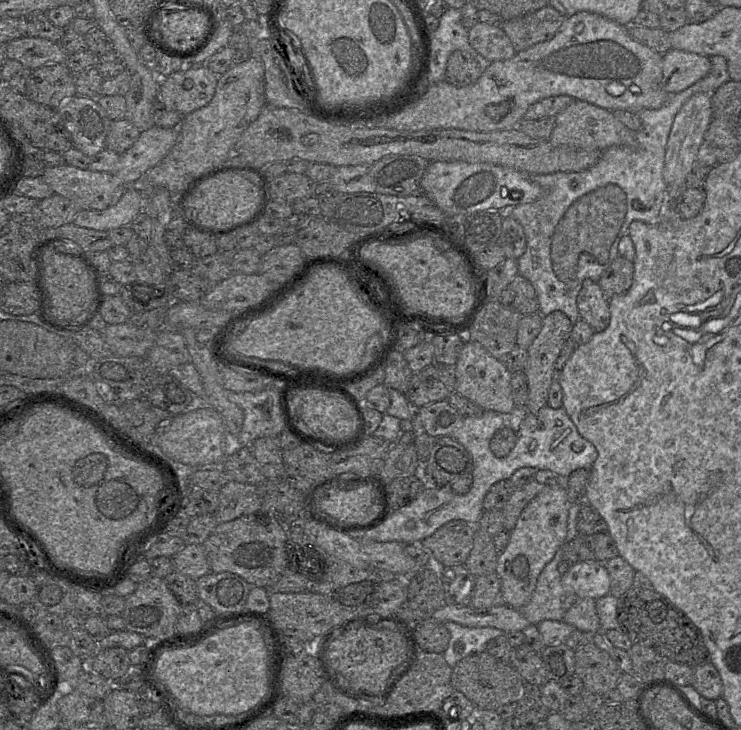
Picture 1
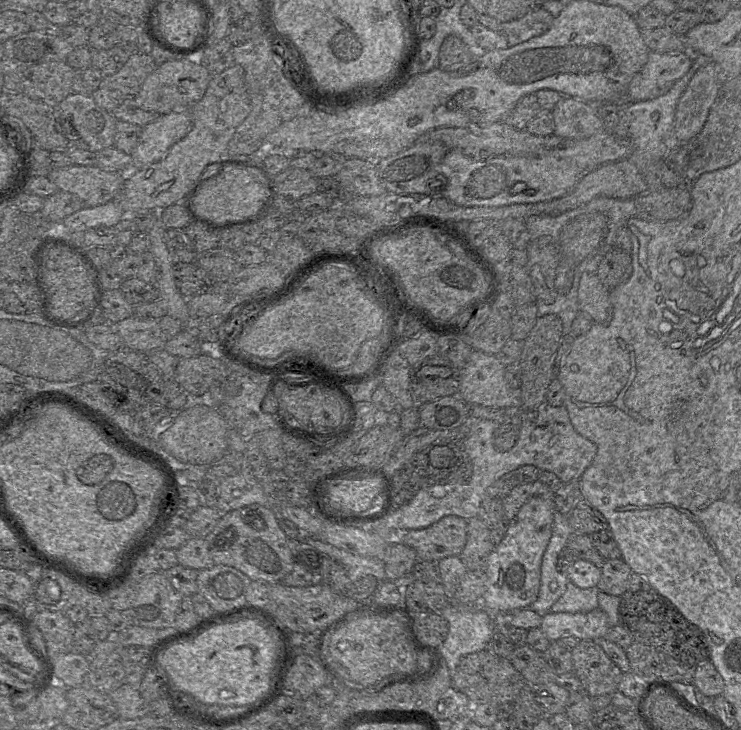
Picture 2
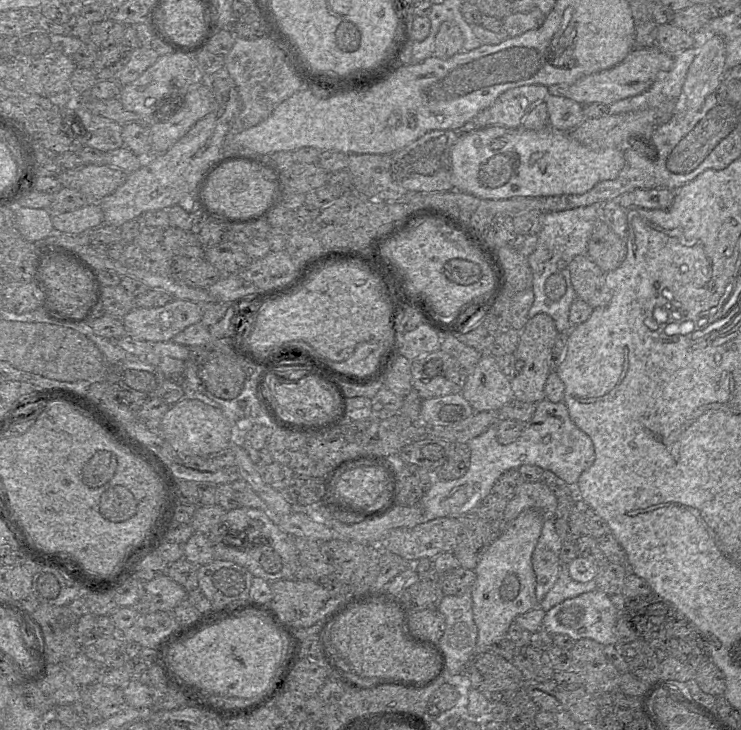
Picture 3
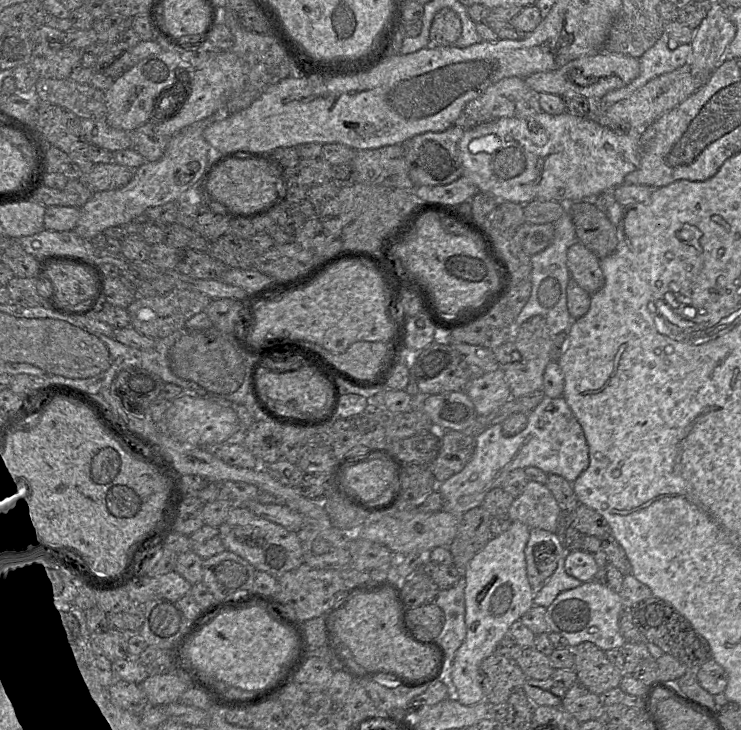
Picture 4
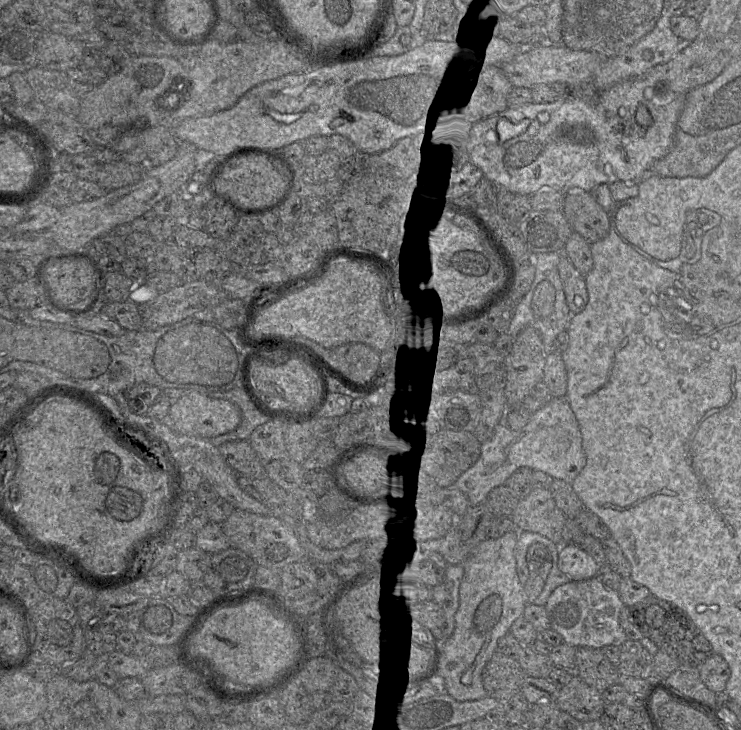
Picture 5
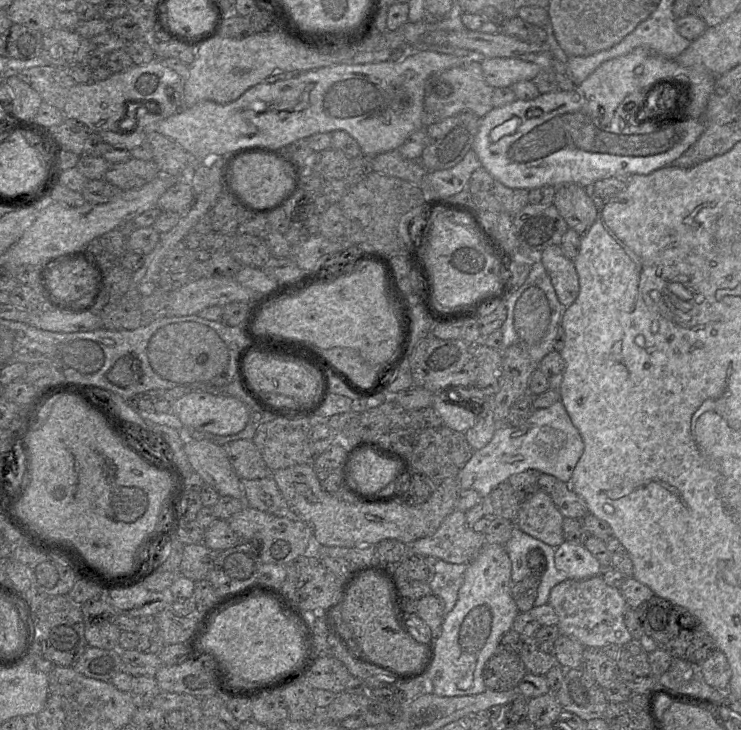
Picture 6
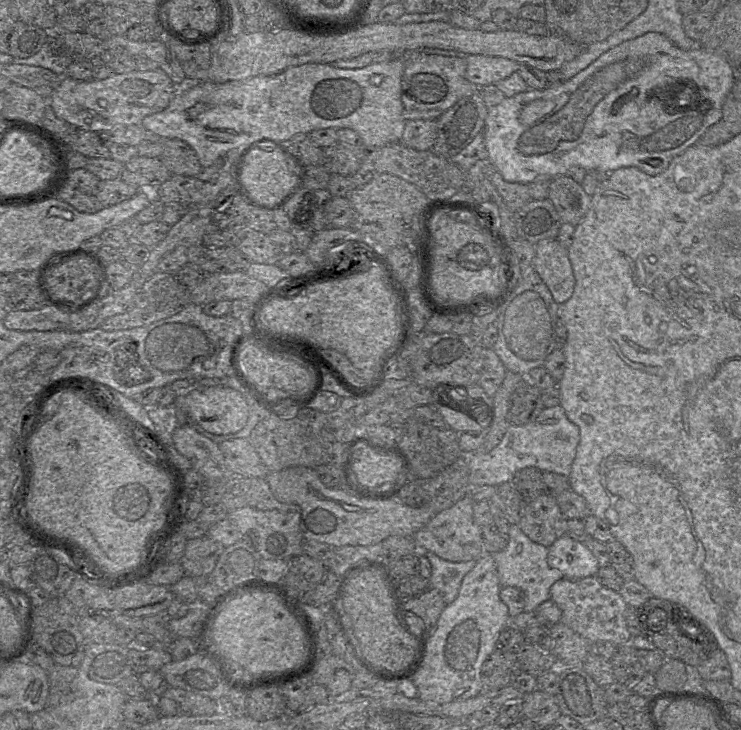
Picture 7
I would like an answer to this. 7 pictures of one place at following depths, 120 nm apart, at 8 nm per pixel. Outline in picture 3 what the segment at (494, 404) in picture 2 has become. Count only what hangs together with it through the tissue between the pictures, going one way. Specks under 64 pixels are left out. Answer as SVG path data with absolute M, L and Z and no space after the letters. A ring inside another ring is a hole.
M488 353L468 371L461 394L474 412L497 412L513 398L511 381L501 372L498 361Z

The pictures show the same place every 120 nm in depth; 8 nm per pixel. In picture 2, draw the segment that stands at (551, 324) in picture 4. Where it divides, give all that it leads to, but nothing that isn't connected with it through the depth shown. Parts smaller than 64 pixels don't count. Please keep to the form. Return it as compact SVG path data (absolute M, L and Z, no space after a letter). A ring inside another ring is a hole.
M596 197L579 207L557 215L530 215L524 222L529 231L529 241L526 247L526 271L532 281L535 291L535 303L538 317L547 314L557 315L563 327L563 333L569 334L570 327L577 314L578 288L582 273L596 273L608 247L615 245L617 231L626 226L631 217L639 216L633 198Z

